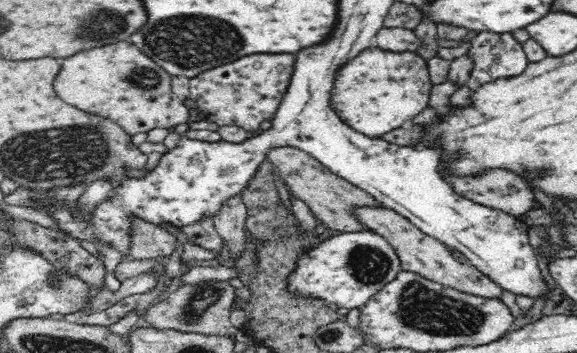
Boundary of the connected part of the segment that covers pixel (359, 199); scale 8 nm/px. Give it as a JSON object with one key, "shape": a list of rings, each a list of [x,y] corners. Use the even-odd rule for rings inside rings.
{"shape":[[[275,146],[266,154],[266,158],[272,168],[281,174],[288,191],[297,199],[305,202],[315,218],[323,221],[331,230],[341,230],[342,233],[362,231],[365,228],[353,218],[352,210],[358,206],[377,205],[383,207],[367,192],[324,168],[318,160],[315,160],[315,157],[304,150],[292,146]]]}

